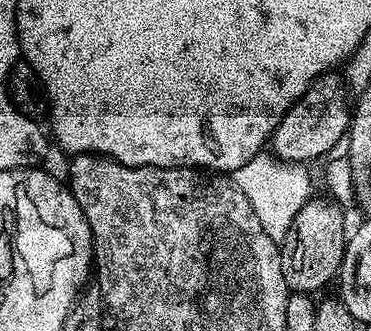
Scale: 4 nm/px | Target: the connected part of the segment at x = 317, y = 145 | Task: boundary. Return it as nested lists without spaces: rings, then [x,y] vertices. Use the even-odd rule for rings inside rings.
[[[330,71],[318,76],[309,90],[305,90],[305,94],[301,94],[299,101],[288,110],[285,118],[281,118],[269,141],[270,151],[289,164],[303,164],[318,156],[326,157],[341,137],[348,135],[353,108],[349,100],[347,104],[347,98],[349,99],[349,89],[342,75]]]

